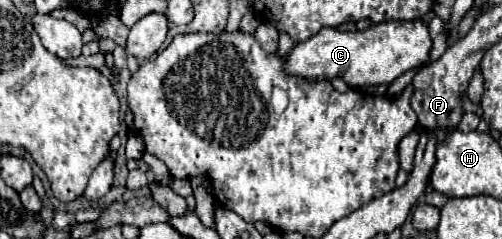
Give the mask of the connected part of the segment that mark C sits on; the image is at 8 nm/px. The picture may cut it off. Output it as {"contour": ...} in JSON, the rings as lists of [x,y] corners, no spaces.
{"contour":[[[383,21],[365,31],[343,33],[333,27],[323,27],[315,37],[297,43],[285,61],[289,75],[305,79],[333,79],[341,77],[351,89],[365,89],[371,85],[391,85],[399,75],[419,69],[429,63],[431,53],[429,25],[415,21]]]}

